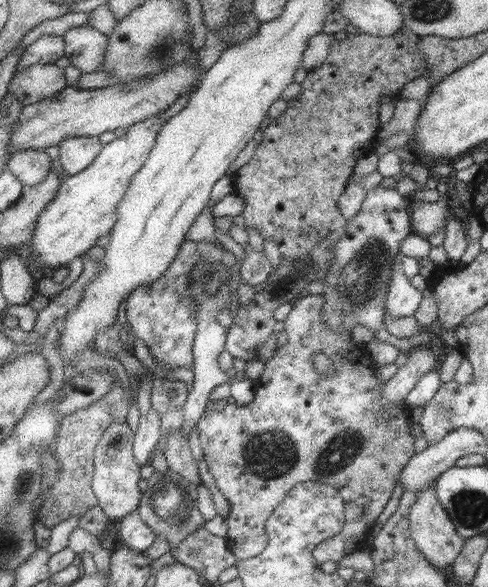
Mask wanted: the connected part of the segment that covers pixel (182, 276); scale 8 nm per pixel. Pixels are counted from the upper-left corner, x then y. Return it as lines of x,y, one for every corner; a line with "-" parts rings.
185,240
181,242
177,255
161,275
145,285
135,287
125,298
126,319
132,333
149,349
149,355
159,363
163,371
171,371
175,367
189,367
193,365
192,345
195,328
195,303
189,299
187,284
189,284
189,270
199,258
211,258
221,262
223,266
231,267
237,263
235,256
225,249
219,249
212,243
205,241

